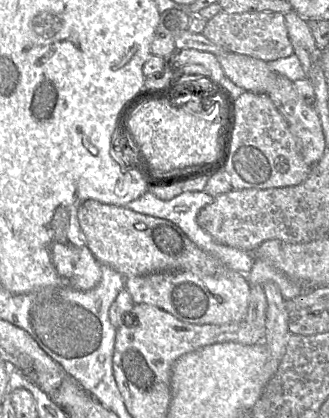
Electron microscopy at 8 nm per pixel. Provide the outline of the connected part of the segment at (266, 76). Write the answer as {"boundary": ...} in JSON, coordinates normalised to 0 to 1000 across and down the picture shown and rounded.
{"boundary":[[[690,127],[660,136],[687,184],[714,203],[772,222],[815,225],[833,208],[842,175],[799,144]]]}

